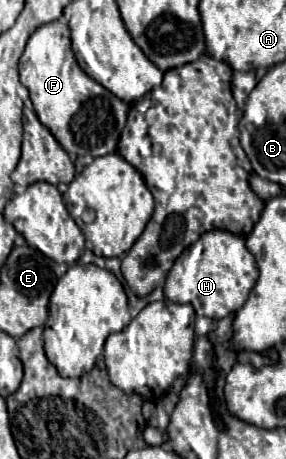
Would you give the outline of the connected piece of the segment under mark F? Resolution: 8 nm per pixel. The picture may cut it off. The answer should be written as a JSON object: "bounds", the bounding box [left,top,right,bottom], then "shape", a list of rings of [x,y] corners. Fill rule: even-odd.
{"bounds":[19,20,129,158],"shape":[[[55,20],[35,30],[19,60],[19,74],[21,84],[29,90],[37,118],[41,118],[43,126],[49,126],[69,154],[91,154],[97,158],[115,152],[129,106],[81,70],[71,50],[67,22]]]}

